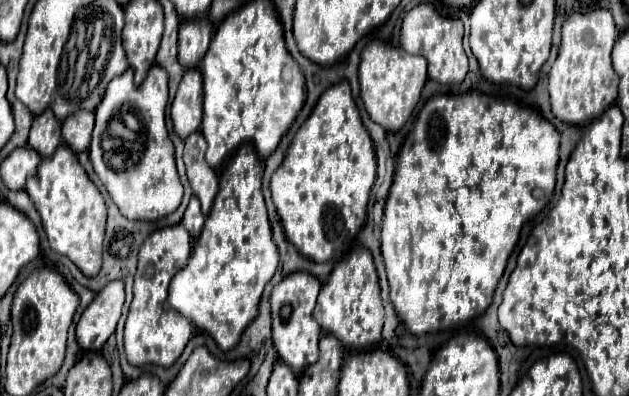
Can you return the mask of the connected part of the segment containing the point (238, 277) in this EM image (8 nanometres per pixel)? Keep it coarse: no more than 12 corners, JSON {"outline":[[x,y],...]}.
{"outline":[[241,146],[169,304],[233,348],[277,270]]}

